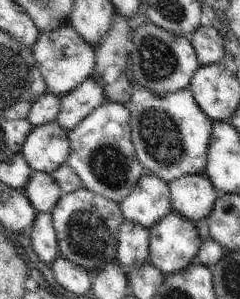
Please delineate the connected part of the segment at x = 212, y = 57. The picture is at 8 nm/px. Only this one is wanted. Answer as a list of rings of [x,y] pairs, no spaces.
[[[203,22],[190,36],[201,65],[219,63],[224,56],[223,32],[215,22]]]

